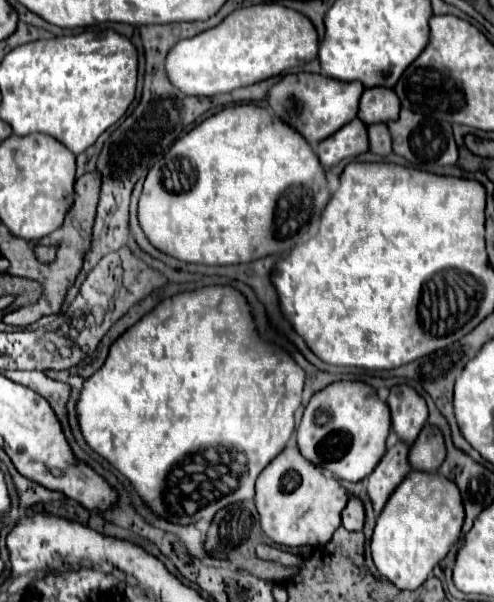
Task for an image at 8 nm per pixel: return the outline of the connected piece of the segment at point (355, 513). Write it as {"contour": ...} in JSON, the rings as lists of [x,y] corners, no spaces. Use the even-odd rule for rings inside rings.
{"contour":[[[350,496],[348,504],[346,504],[344,512],[342,512],[344,528],[348,528],[348,530],[362,530],[364,518],[366,518],[366,512],[364,512],[362,500],[356,498],[356,496]]]}

